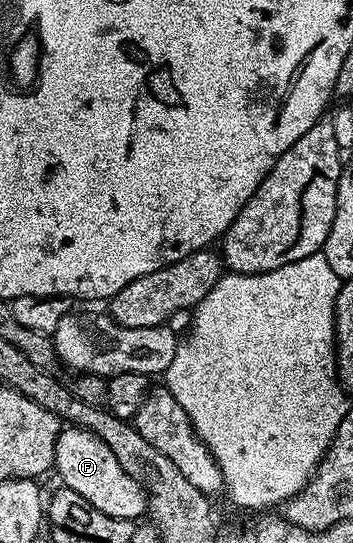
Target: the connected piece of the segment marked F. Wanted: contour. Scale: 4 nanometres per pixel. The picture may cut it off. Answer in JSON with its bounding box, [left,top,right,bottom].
[54,426,148,521]

